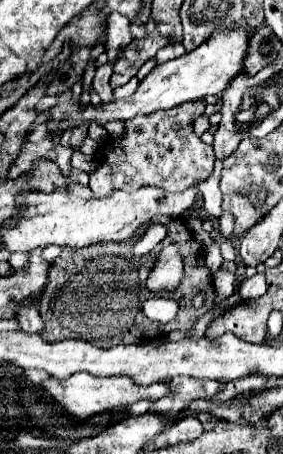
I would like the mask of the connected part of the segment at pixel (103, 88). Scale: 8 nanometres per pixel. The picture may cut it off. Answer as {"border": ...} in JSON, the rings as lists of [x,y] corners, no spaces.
{"border":[[[109,65],[97,67],[97,73],[95,73],[95,77],[93,77],[93,89],[95,89],[95,93],[101,97],[103,103],[115,99],[113,91],[111,91],[111,87],[109,87],[109,77],[111,77],[111,67],[109,67]]]}

